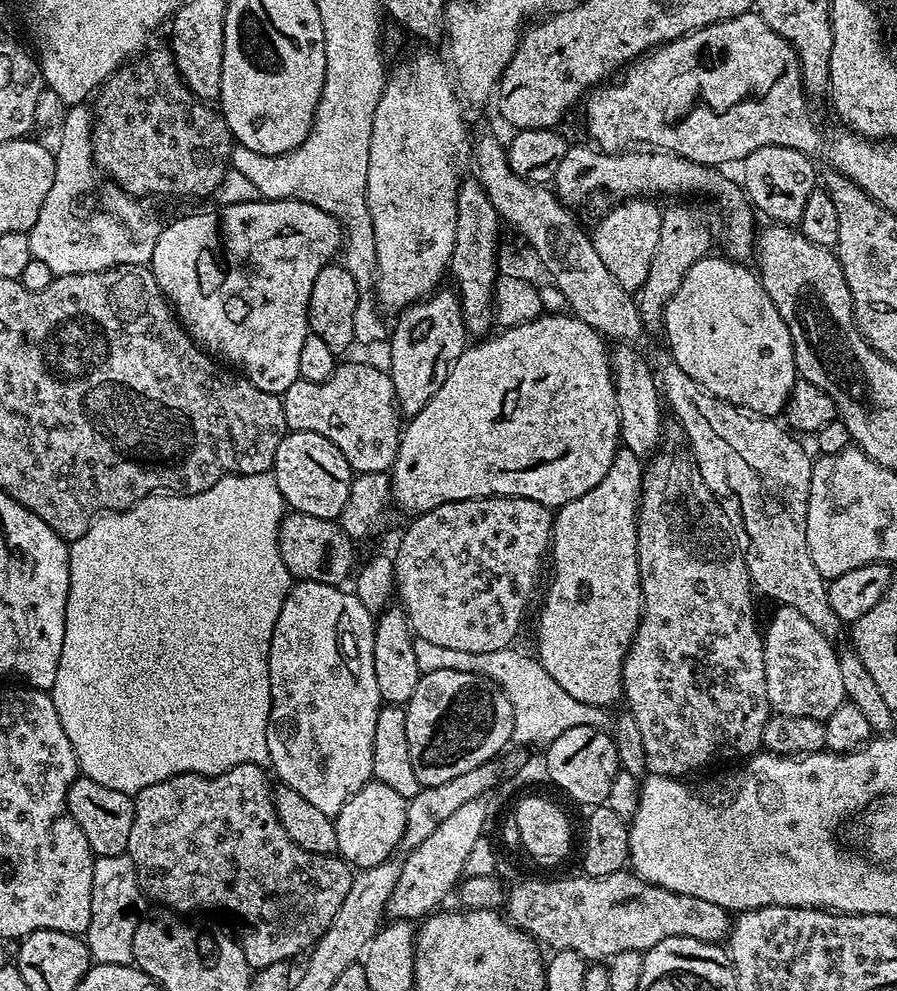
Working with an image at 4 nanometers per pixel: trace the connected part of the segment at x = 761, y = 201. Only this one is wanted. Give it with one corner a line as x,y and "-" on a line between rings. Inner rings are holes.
762,146
754,150
742,162
744,168
744,185
742,191
748,197
751,207
761,217
769,216
772,222
779,222
789,226
799,225
802,210
806,206
806,198
814,191
818,184
818,172
813,157
804,152
790,150
790,146

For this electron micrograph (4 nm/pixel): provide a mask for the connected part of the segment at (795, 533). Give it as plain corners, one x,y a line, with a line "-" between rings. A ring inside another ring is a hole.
667,351
654,353
650,360
658,369
658,384
662,389
663,401
667,409
676,415
675,423
683,428
685,441
696,459
706,486
717,494
723,494
729,488
740,503
740,516
744,519
744,532
748,535
746,559
753,589
759,595
761,592
762,595
777,600
777,605
798,610
798,614
802,614
802,618
806,618
810,626
814,626
824,636
836,638
842,622
830,606
824,575
818,570
818,566
814,566
814,558
810,558
810,546
806,546
806,510
810,502
813,457
808,457
807,450
795,440
797,437
783,423
779,424
779,419
760,416
748,408
739,408
736,404
710,394
710,390
694,382
694,378
690,378
686,370
678,367

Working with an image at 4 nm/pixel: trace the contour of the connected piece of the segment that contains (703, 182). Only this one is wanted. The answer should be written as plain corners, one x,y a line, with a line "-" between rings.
576,146
569,147
566,158
562,158
562,166
558,166
556,171
556,179
554,181
554,191
561,200
565,202
571,202
571,200
580,200
583,196
588,196
591,192
596,192
599,188
609,188
612,192
617,192
620,195
620,198
640,198
647,194
652,198
661,198
660,196
672,196
668,198
676,198
679,192
728,192
732,188
732,184
723,176
723,171
717,170
715,167
709,166
707,164
695,164
690,162
686,158
681,156
676,156
672,152
666,152
663,150
625,150
623,152
602,152
599,148
595,146
587,146
588,148
576,148

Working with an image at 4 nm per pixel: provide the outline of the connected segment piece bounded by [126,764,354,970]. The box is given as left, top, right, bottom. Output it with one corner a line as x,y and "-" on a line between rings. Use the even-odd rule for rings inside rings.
243,764
234,766
234,770
226,770
217,776
183,772
166,778
162,782
154,782
154,786
146,786
134,796
134,826
130,826
130,842
126,853
134,862
140,890
149,901
157,900
160,906
176,914
192,912
195,908
217,908
220,912
229,912
230,915
236,916
234,932
240,941
242,954
246,954
246,962
254,970
274,966
274,962
291,961
292,956
298,955
299,952
307,953
330,926
334,914
338,914
338,906
342,906
346,894
350,894
354,875
347,860
336,854
323,856
317,852
302,850
302,846
295,844
290,838
290,834
286,834
286,830
282,830
278,814
273,808
273,789
268,788
269,773
267,771
264,773
264,771
265,769
261,765

